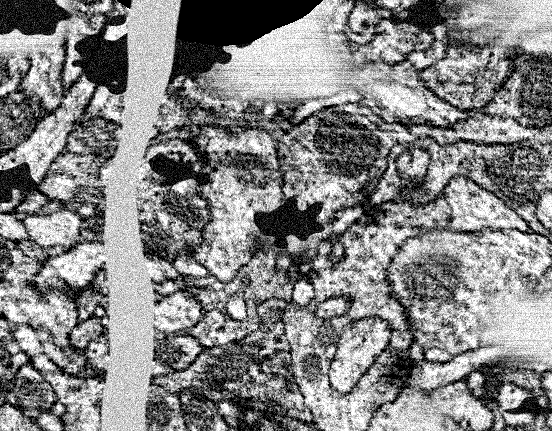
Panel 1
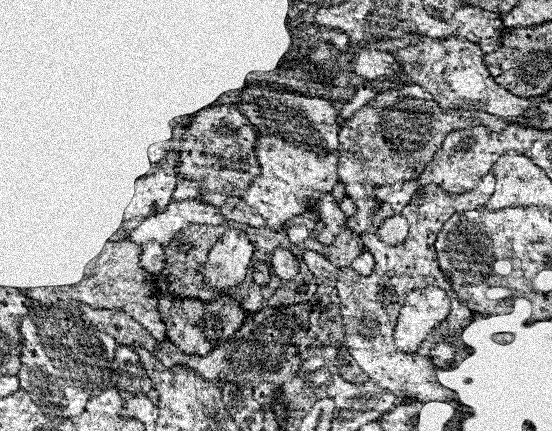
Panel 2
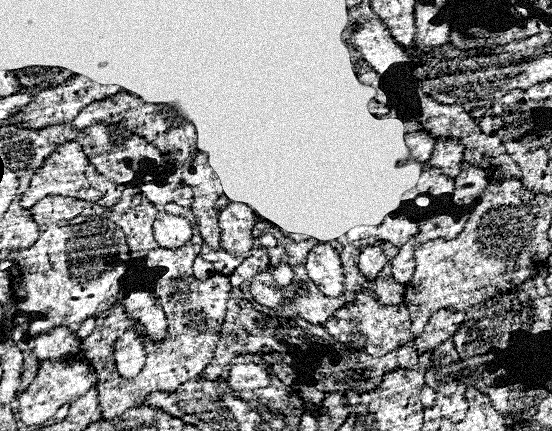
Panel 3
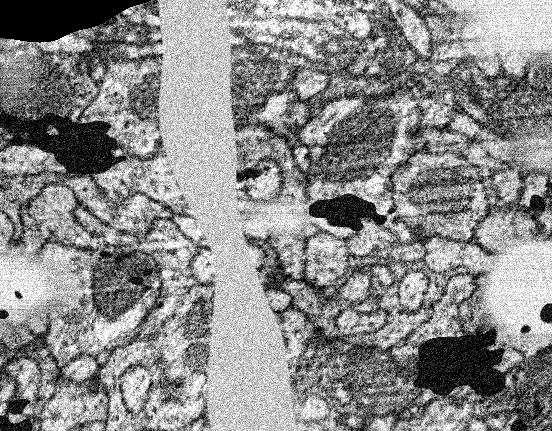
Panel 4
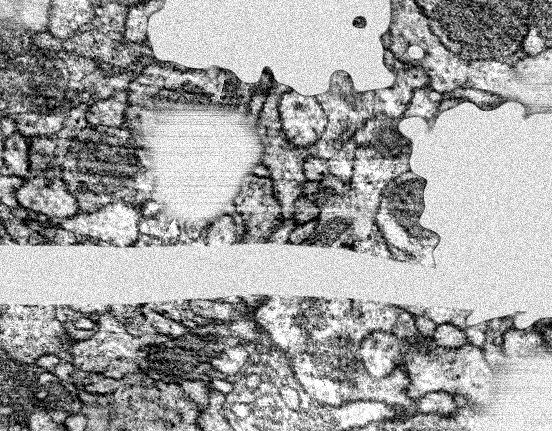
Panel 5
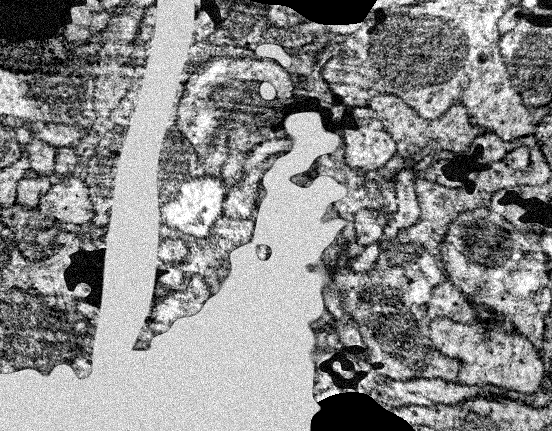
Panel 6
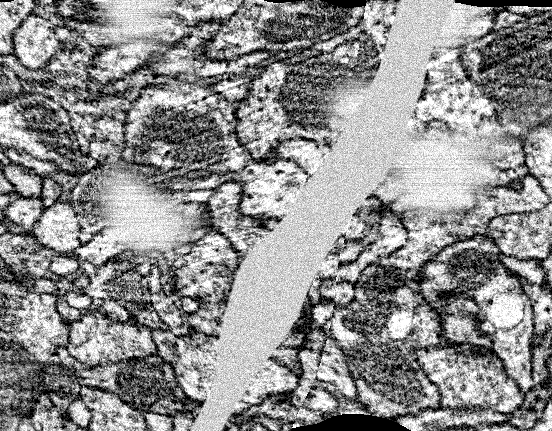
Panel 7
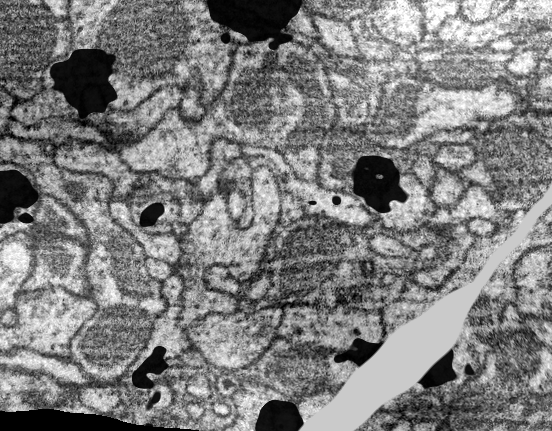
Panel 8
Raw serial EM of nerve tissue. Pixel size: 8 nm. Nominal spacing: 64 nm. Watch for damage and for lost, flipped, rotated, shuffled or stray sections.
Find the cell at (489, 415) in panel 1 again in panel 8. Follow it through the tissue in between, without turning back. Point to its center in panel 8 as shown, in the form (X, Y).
(46, 322)

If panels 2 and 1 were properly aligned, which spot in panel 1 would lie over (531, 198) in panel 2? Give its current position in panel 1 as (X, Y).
(496, 223)

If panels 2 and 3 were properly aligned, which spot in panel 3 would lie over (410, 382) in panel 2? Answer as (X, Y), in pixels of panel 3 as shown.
(159, 386)

